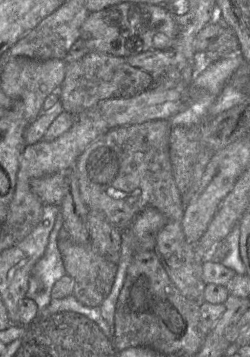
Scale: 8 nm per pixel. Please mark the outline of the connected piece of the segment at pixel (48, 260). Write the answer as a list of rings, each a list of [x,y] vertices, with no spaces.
[[[60,211],[50,234],[45,254],[38,260],[32,270],[26,298],[35,301],[40,313],[48,308],[52,300],[51,290],[54,284],[66,275],[58,246],[62,225],[62,213]]]

